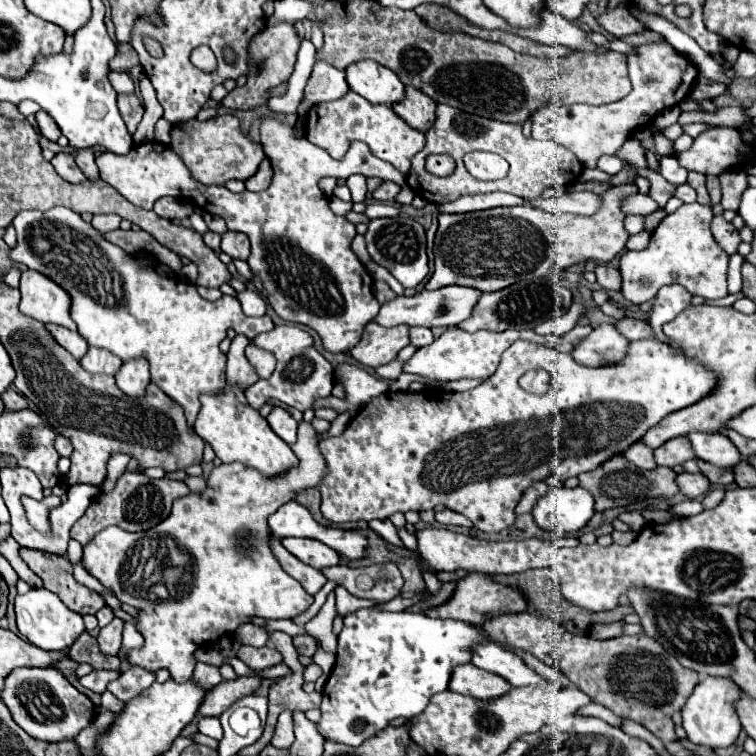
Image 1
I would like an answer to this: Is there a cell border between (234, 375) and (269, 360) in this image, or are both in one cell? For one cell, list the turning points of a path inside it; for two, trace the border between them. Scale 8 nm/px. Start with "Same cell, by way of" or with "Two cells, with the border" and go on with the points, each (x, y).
Two cells, with the border (250, 344), (247, 345), (246, 356), (249, 360), (249, 363), (255, 368), (255, 371), (259, 374), (260, 378)

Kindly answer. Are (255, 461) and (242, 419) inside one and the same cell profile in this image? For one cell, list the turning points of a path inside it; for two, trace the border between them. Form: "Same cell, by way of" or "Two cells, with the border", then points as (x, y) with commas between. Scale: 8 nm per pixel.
Same cell, by way of (252, 457)

